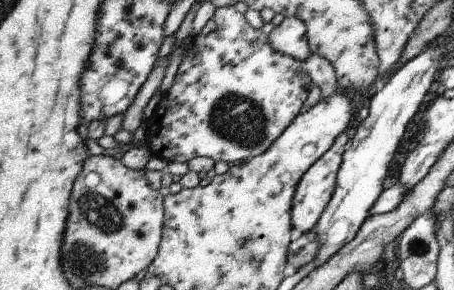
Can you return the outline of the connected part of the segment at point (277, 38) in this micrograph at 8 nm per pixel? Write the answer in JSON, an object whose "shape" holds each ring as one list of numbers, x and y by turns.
{"shape":[[285,17,269,34,270,47,276,53,298,59,302,64,311,51,306,37,306,23,298,17]]}

